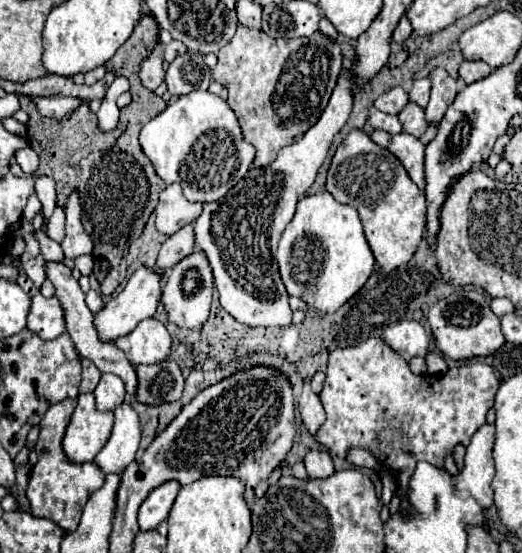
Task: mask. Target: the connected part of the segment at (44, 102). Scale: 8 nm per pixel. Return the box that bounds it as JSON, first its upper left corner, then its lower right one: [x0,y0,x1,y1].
[31,96,82,120]

